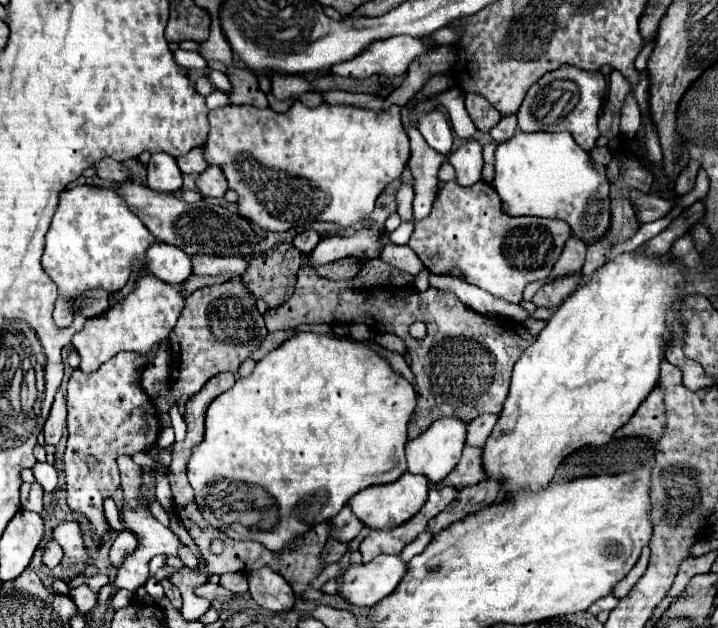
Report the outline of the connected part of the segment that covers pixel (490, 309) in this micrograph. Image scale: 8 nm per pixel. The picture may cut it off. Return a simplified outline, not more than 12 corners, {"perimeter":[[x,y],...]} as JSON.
{"perimeter":[[432,274],[430,286],[454,292],[484,316],[516,322],[547,321],[553,313],[529,314],[520,304],[496,298],[460,278]]}

